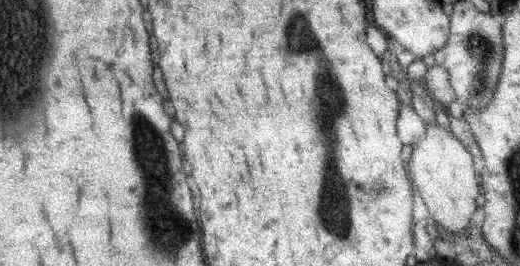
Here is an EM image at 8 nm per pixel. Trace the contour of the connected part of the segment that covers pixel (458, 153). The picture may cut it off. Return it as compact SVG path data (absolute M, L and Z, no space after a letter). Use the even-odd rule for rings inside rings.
M435 122L425 127L424 134L413 146L408 175L428 210L428 220L458 239L459 232L468 226L476 211L476 198L480 192L472 155L448 128Z

